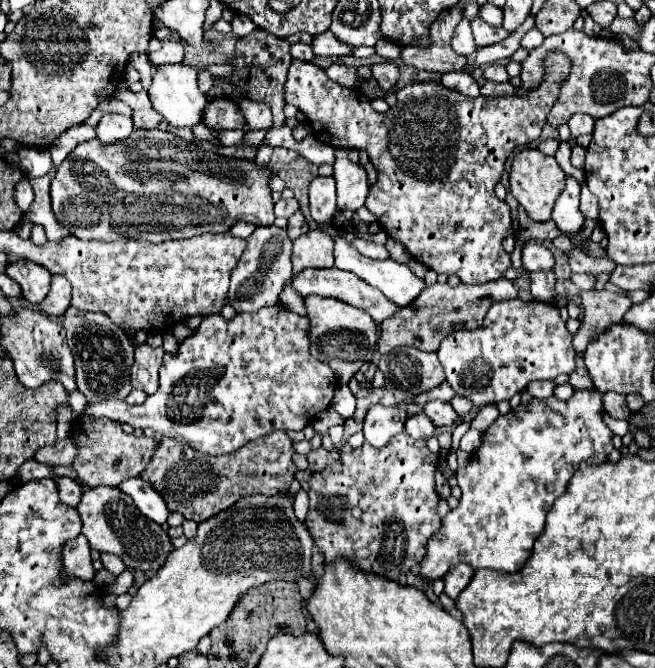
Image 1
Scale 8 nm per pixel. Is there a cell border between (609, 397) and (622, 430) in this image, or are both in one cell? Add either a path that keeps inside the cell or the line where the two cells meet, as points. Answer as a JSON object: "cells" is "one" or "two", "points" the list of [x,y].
{"cells":"two","points":[[603,409],[612,418],[630,421]]}

